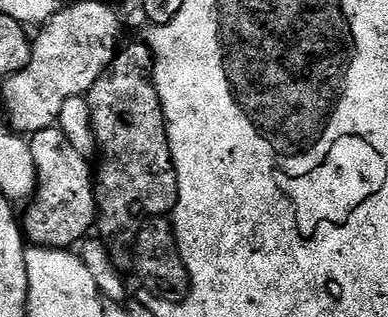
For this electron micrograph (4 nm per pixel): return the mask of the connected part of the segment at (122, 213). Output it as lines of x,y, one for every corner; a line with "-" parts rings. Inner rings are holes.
146,43
126,45
116,52
111,66
85,95
91,112
95,147
104,161
94,174
97,233
109,246
112,263
120,271
132,268
133,246
145,222
170,214
179,198
167,120
151,78
151,49

